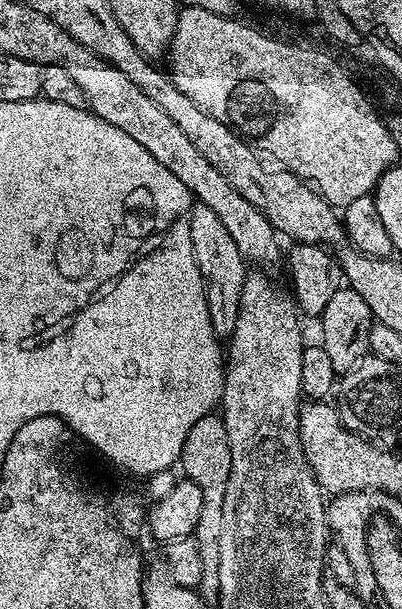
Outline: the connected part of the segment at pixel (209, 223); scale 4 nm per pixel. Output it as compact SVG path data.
M194 203L189 212L189 221L191 222L191 250L195 250L195 262L203 278L207 314L211 314L211 326L218 338L232 337L239 314L239 298L243 294L243 282L247 275L247 262L239 254L239 248L235 246L227 226L223 226L219 214L215 214L211 206Z

